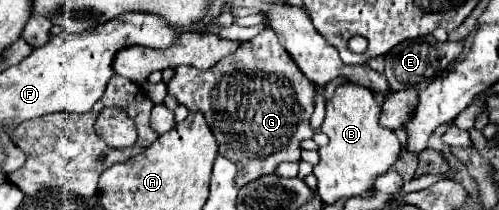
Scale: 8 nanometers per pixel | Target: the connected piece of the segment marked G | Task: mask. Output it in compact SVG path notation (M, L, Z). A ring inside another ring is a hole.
M269 26L261 30L253 40L241 42L231 56L219 60L209 70L179 66L175 70L175 76L167 82L167 92L187 110L201 112L205 116L219 144L219 152L237 164L235 184L239 188L263 174L273 174L281 162L301 160L299 144L315 134L309 126L315 100L315 86L305 78L305 74L299 70L291 54L281 46L279 38Z

